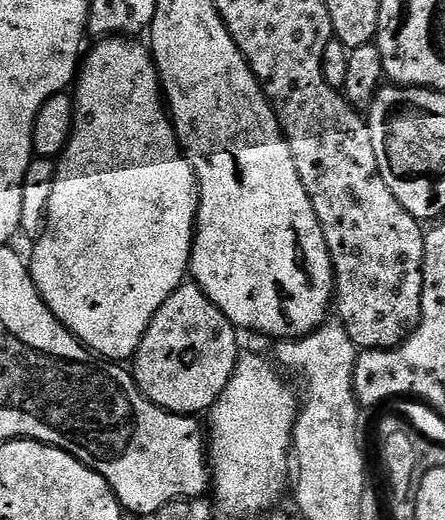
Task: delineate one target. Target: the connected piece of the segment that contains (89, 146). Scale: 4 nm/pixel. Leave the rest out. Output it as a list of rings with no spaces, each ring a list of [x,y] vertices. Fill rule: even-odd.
[[[109,36],[96,43],[97,47],[84,55],[75,79],[75,97],[73,98],[73,130],[69,133],[69,142],[65,150],[56,159],[57,175],[51,188],[51,198],[47,200],[43,229],[36,235],[33,246],[33,259],[28,259],[27,273],[33,279],[37,295],[45,302],[46,308],[65,326],[66,330],[98,359],[110,358],[113,362],[128,363],[136,354],[155,312],[186,281],[189,268],[189,253],[193,250],[193,231],[197,221],[197,179],[189,167],[177,141],[177,131],[173,129],[163,91],[157,77],[157,67],[153,55],[129,36]]]

